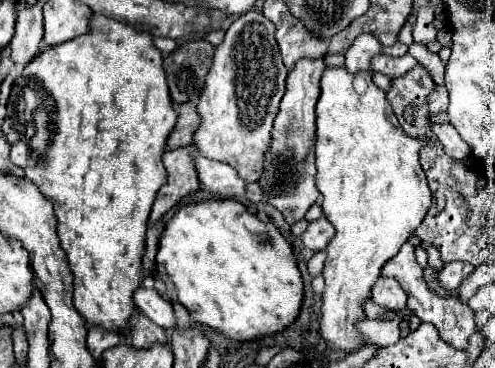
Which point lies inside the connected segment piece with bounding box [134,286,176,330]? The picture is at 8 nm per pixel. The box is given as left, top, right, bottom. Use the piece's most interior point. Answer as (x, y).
(147, 300)

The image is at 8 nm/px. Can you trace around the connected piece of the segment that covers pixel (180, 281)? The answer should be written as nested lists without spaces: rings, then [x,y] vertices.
[[[202,200],[182,206],[160,234],[156,262],[164,264],[190,318],[228,338],[270,336],[288,328],[300,312],[302,278],[292,246],[272,222],[260,222],[242,202]]]

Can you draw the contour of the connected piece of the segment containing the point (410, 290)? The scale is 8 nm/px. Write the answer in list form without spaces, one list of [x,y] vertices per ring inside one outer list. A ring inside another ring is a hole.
[[[404,242],[400,252],[382,266],[382,276],[390,276],[390,278],[396,278],[400,282],[400,286],[408,294],[408,308],[420,320],[432,322],[438,328],[438,332],[440,332],[440,336],[446,344],[450,344],[458,350],[468,348],[468,338],[476,332],[474,312],[468,308],[468,304],[462,304],[458,298],[442,298],[442,296],[436,296],[434,292],[428,290],[428,286],[424,282],[424,276],[422,276],[422,268],[414,258],[414,246],[410,242]]]

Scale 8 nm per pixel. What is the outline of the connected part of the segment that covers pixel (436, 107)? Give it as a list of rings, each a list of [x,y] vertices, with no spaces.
[[[436,86],[436,92],[432,92],[432,94],[430,94],[428,102],[430,102],[430,114],[436,114],[436,112],[446,110],[446,108],[448,108],[446,88],[444,88],[444,86]]]

